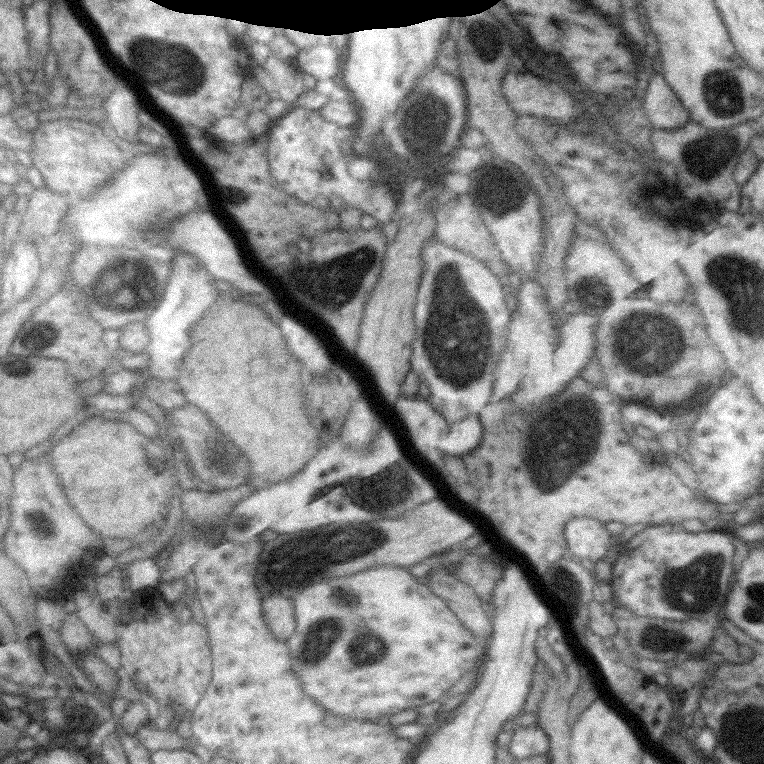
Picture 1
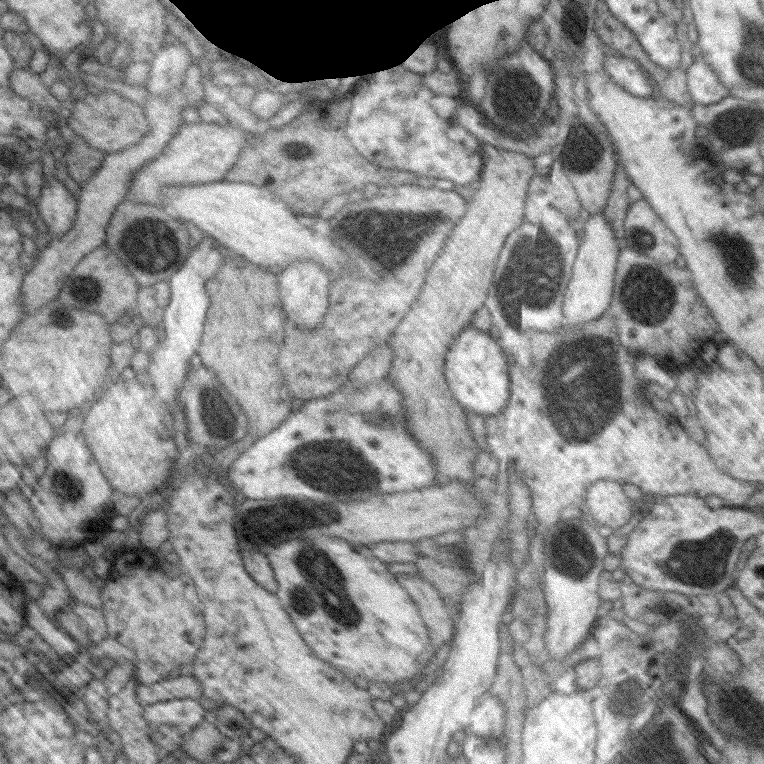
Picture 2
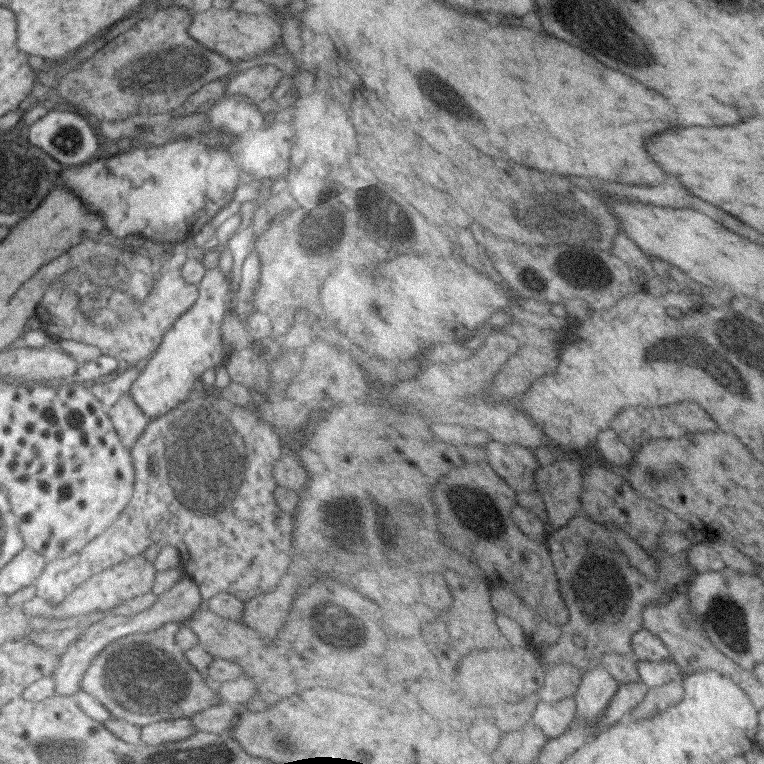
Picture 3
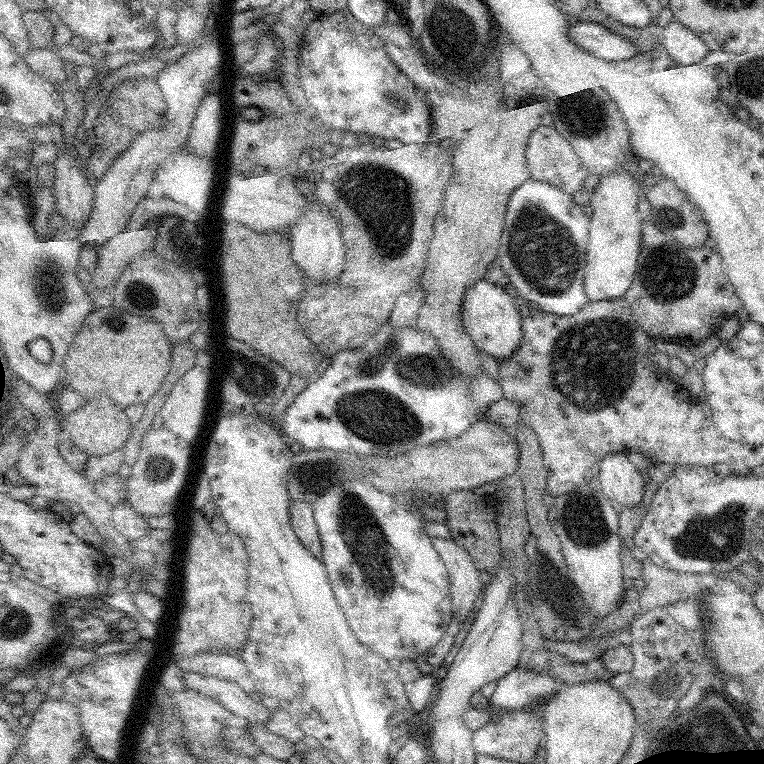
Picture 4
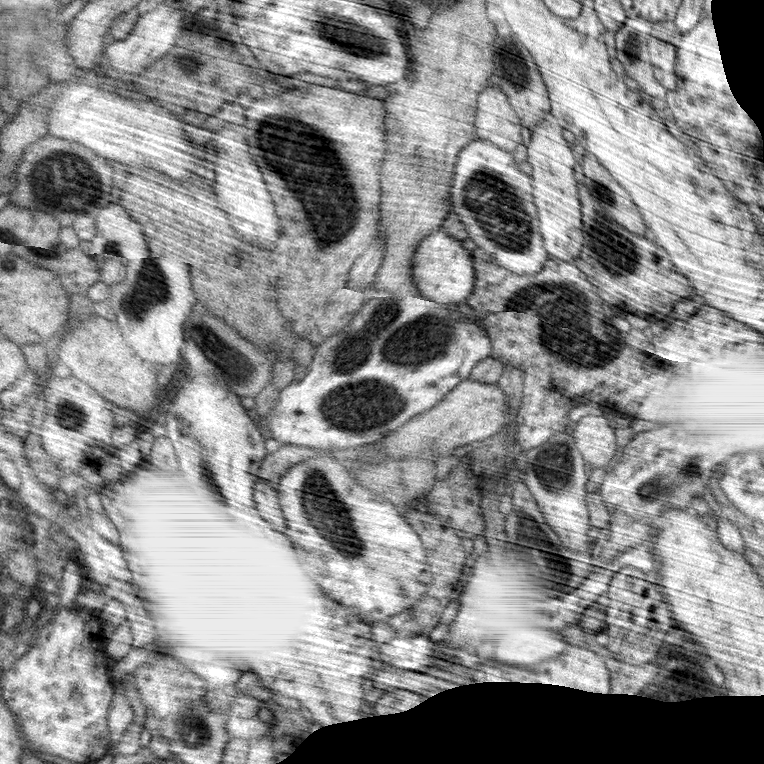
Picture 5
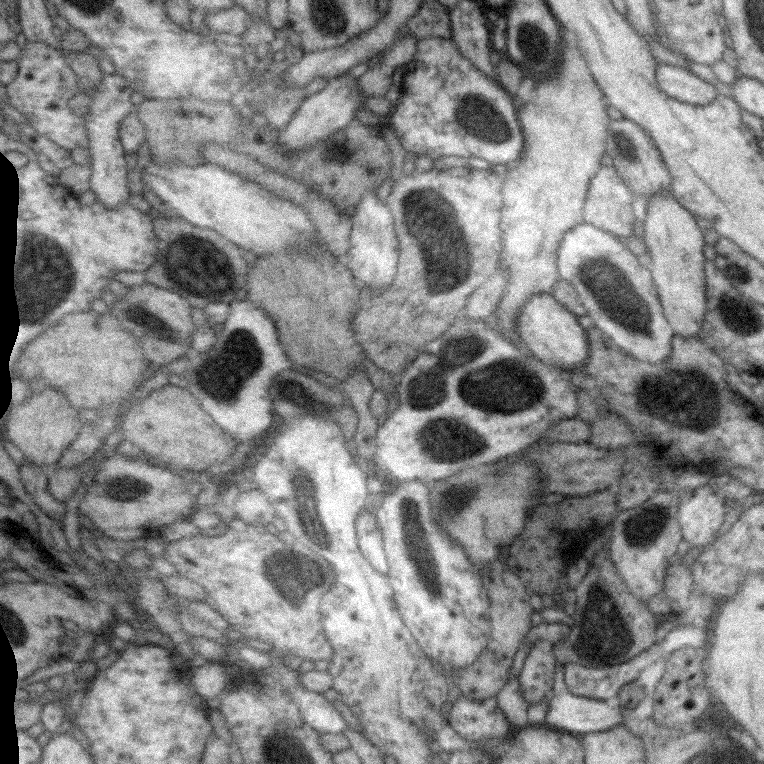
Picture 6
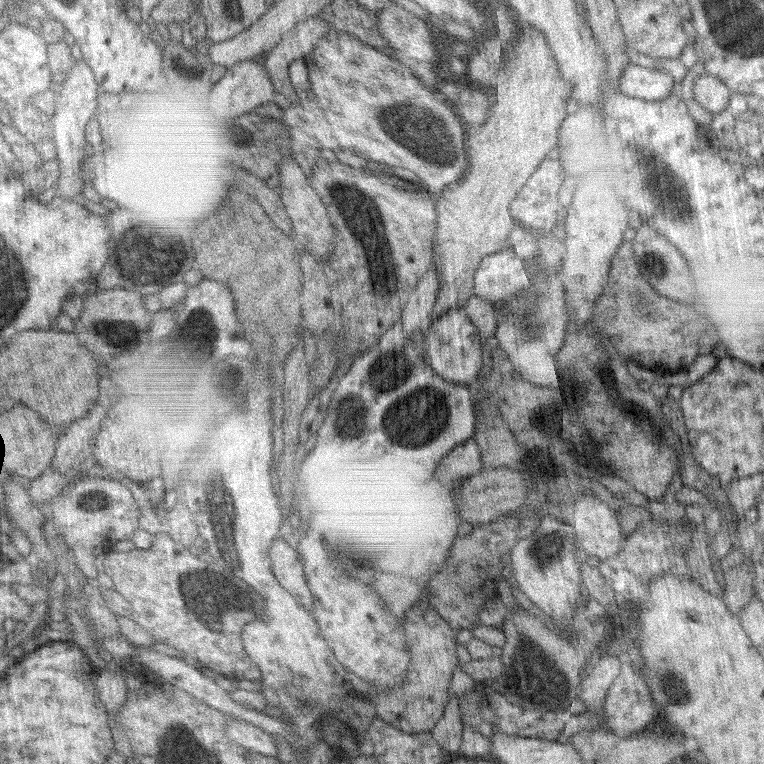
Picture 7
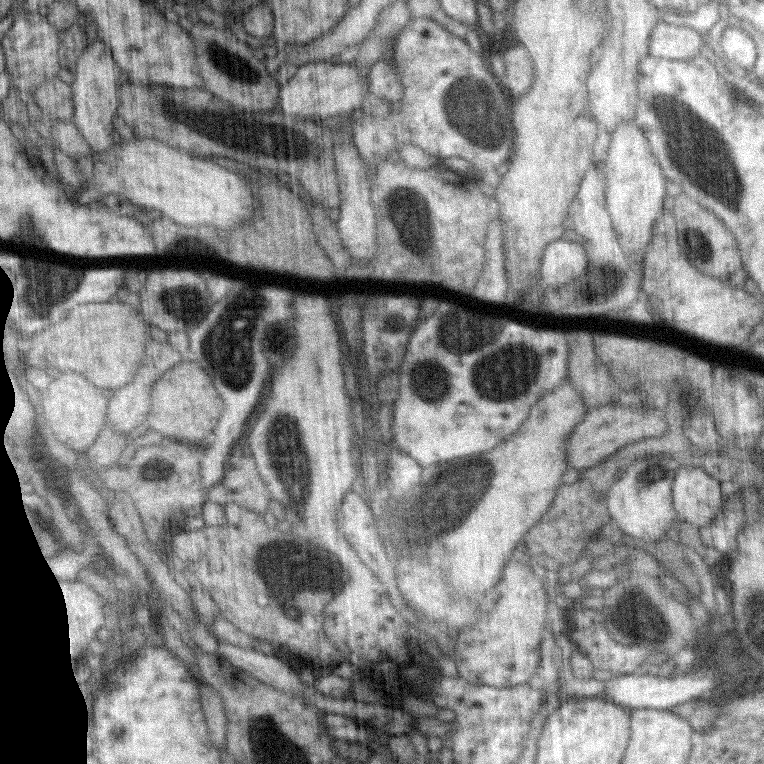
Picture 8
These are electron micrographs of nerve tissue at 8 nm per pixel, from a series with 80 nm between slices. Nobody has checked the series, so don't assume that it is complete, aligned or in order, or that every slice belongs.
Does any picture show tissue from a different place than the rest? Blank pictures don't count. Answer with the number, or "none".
3

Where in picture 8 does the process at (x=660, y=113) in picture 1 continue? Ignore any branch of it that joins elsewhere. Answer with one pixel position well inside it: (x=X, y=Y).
(x=738, y=47)

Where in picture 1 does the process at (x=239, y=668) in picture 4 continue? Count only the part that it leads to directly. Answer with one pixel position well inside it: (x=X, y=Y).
(x=155, y=739)

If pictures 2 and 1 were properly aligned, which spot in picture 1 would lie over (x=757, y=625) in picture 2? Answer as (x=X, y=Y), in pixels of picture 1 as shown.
(x=759, y=648)

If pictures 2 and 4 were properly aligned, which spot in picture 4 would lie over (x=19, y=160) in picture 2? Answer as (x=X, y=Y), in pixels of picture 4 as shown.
(x=37, y=155)

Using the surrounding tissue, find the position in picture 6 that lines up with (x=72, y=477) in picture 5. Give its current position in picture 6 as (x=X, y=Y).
(x=129, y=543)

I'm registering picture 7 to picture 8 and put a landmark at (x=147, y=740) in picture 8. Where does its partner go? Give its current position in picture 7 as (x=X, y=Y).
(x=40, y=722)

